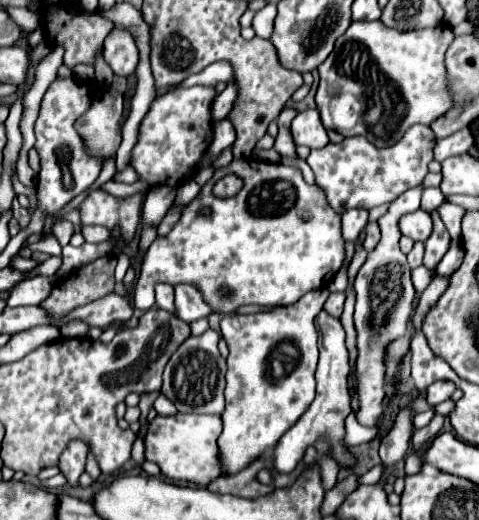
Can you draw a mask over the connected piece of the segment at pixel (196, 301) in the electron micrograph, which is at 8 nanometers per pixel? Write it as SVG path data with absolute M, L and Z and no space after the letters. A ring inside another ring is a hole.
M192 284L174 286L174 304L176 304L176 316L188 324L198 318L210 316L214 312L212 306L206 304L202 292Z

